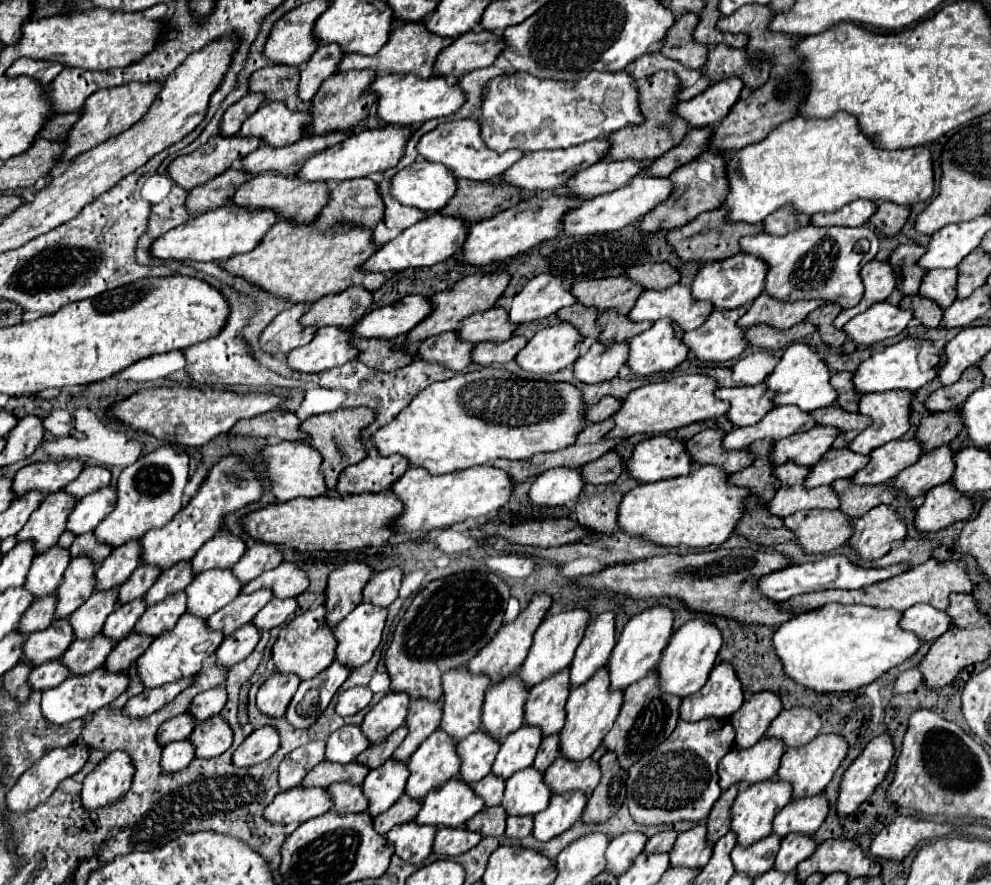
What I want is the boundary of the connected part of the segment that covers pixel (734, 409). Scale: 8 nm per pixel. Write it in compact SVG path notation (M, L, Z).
M765 384L719 388L715 396L731 402L729 418L735 426L753 426L769 410L775 408L775 402L773 402L775 394L771 394L771 390Z

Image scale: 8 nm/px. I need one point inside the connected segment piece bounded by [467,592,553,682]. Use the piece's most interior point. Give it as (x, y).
(504, 654)

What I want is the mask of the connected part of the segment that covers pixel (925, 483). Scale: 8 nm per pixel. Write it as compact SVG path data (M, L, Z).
M943 444L919 458L917 464L903 470L893 482L889 482L893 488L903 490L913 502L917 502L921 496L927 494L937 484L943 484L951 478L955 470L953 462L955 450L951 444Z

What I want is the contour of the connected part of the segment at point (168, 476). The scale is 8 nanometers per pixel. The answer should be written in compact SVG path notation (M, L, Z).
M167 444L151 454L141 456L135 464L127 466L117 482L119 498L117 506L107 518L95 528L95 536L99 542L107 542L113 548L141 538L147 530L163 528L171 518L181 510L183 490L189 480L189 456L183 448Z

